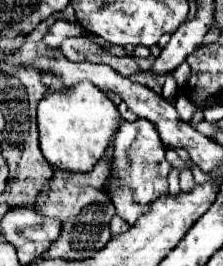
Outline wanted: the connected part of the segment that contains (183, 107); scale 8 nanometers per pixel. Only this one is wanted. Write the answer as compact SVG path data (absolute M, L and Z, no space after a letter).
M181 92L181 94L179 94L179 98L177 98L177 102L175 102L175 110L179 112L181 120L189 122L189 120L193 118L193 114L195 114L195 110L197 110L197 108L193 108L193 104L191 104L189 96L187 96L185 92Z

